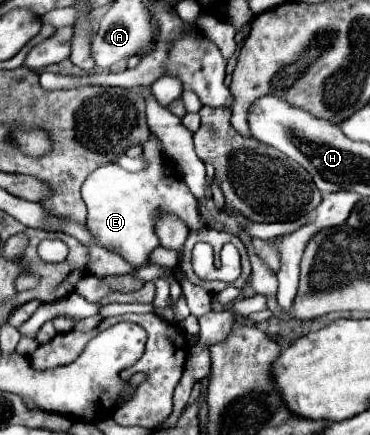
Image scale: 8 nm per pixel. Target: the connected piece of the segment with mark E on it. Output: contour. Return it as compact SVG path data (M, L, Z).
M155 134L143 144L143 152L149 160L147 168L141 172L127 172L117 162L99 166L91 176L83 182L81 194L87 204L87 226L89 230L105 244L113 246L119 256L135 266L143 266L149 260L149 254L159 246L159 238L155 234L153 214L157 210L171 212L179 216L191 230L203 228L203 220L199 218L197 198L187 190L187 184L175 174L173 178L165 178L163 170L167 166L167 156L163 152L161 142Z

